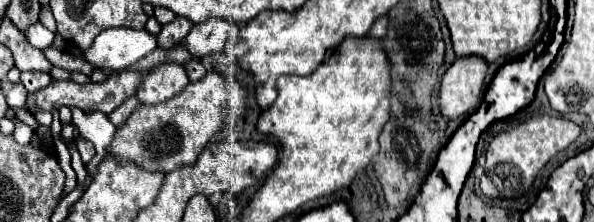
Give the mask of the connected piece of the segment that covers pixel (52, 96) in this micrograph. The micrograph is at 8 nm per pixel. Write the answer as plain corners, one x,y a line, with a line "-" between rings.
121,70
121,72
113,72
105,78
105,82
87,82
87,84
75,84
71,80
53,80
51,86
39,90
39,92
33,92
29,94
29,100
27,100
27,108
33,112
33,108
43,108
43,110
53,110
55,106
77,106
81,108
83,112
93,112
93,110
99,110
103,114
109,114
113,112
117,106
121,106
129,96
133,96
137,92
137,88
141,86
143,78
147,76
147,72
137,72
137,70

